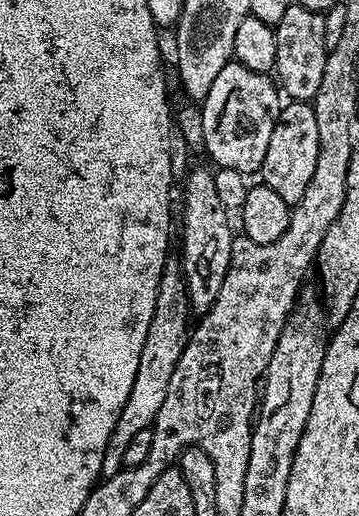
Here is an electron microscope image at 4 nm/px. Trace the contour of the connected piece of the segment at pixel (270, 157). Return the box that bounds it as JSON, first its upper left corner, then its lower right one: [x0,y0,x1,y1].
[261,101,318,203]

